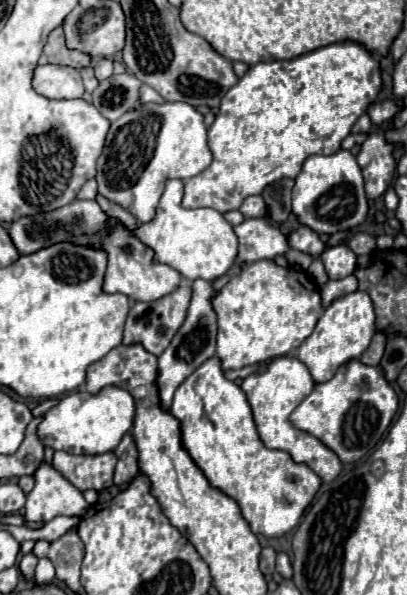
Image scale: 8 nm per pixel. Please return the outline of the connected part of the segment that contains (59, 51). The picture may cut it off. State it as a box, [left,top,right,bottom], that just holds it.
[40,28,92,70]

